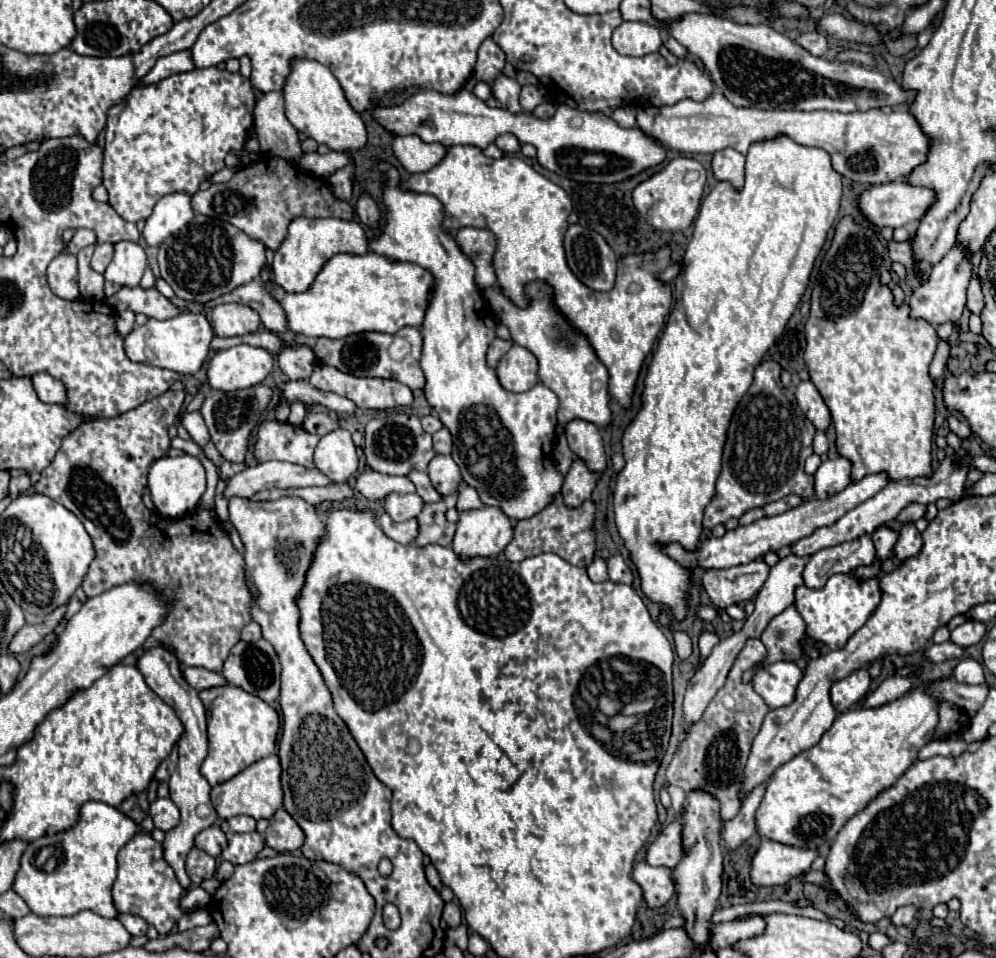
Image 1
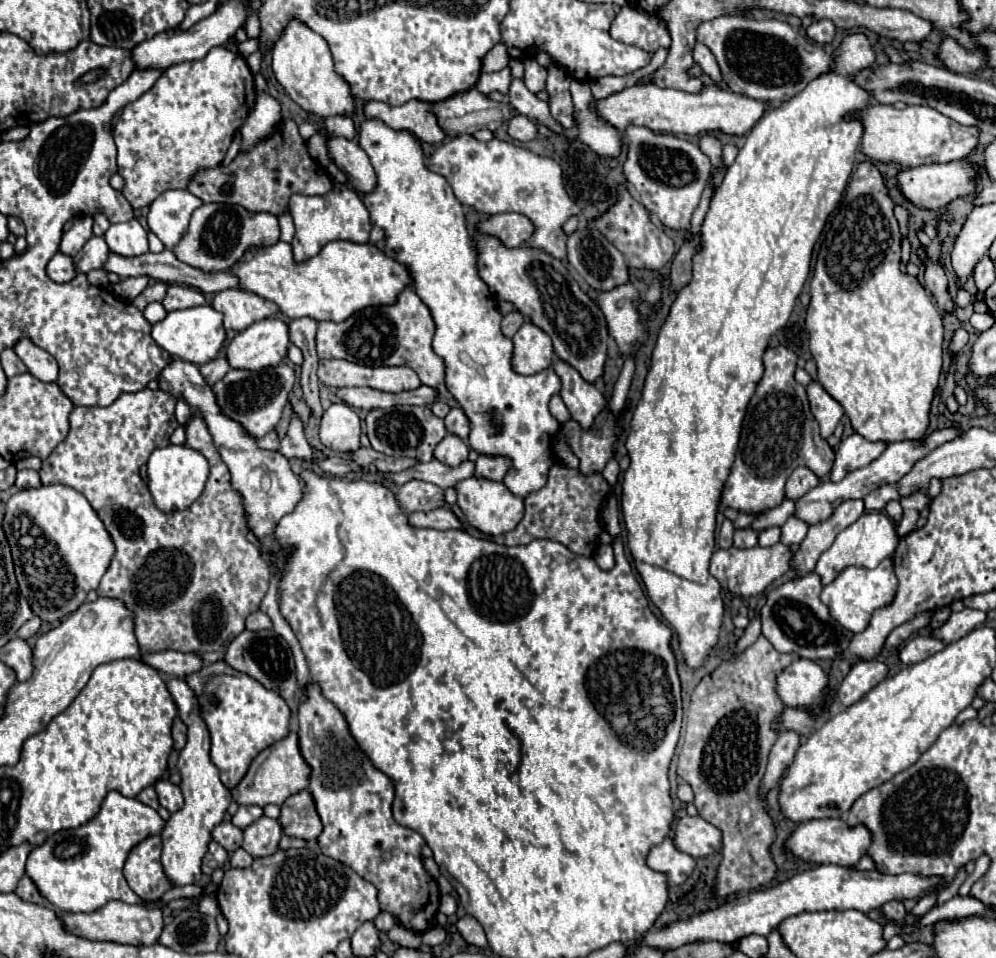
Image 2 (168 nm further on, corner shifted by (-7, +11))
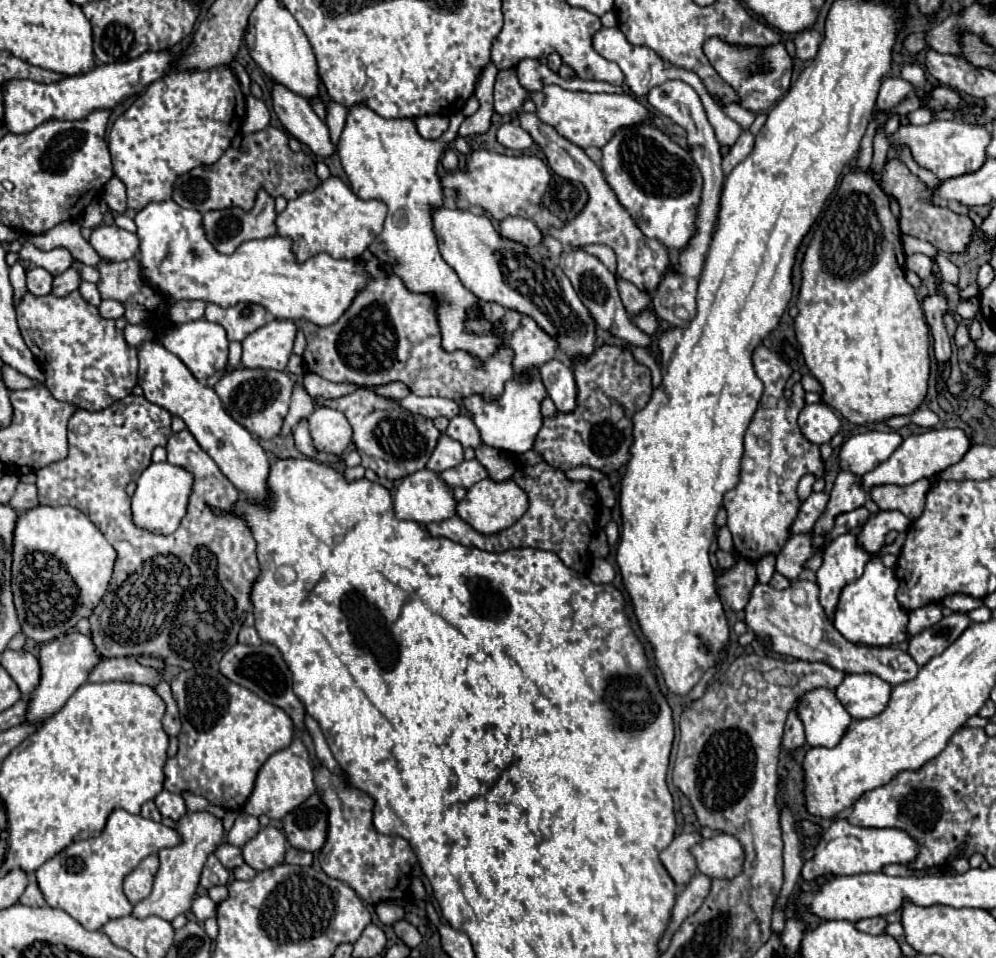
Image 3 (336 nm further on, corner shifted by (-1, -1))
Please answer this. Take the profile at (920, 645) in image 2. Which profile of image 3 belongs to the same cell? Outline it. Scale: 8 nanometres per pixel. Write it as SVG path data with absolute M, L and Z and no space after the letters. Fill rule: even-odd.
M793 581L791 587L777 591L769 585L757 583L753 589L753 595L745 607L745 623L755 633L757 639L763 639L767 649L789 655L801 661L819 661L825 663L837 671L843 673L873 673L881 679L885 679L889 685L899 685L903 681L909 681L917 675L919 665L913 661L913 657L897 647L863 647L849 643L827 619L825 609L819 603L819 589L811 581ZM791 591L805 591L807 599L805 603L797 605L791 599Z

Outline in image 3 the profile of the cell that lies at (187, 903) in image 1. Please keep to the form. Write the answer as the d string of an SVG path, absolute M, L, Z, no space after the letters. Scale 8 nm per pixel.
M115 809L107 817L101 835L75 841L55 857L45 861L37 871L37 885L49 907L59 907L89 931L99 931L109 919L133 913L133 905L123 895L123 879L151 853L179 843L175 829L155 823L125 809Z

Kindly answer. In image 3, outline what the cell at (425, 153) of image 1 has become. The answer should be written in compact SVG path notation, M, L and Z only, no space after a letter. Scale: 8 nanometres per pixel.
M423 115L423 117L417 117L413 121L415 121L419 135L423 139L431 139L431 141L439 139L445 133L445 129L449 127L449 119L443 115Z

